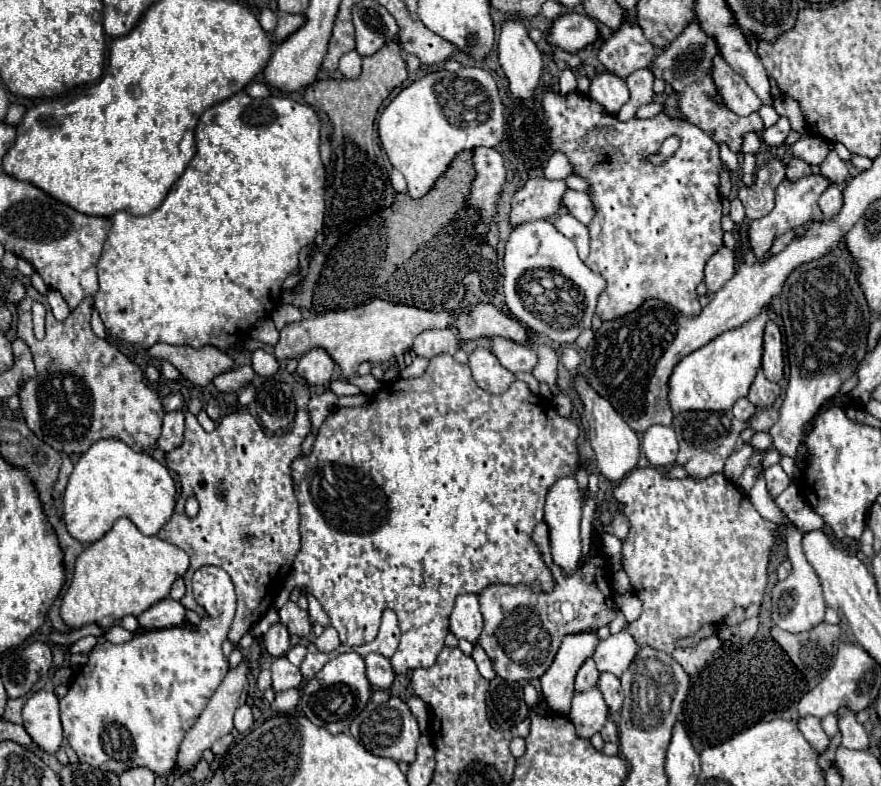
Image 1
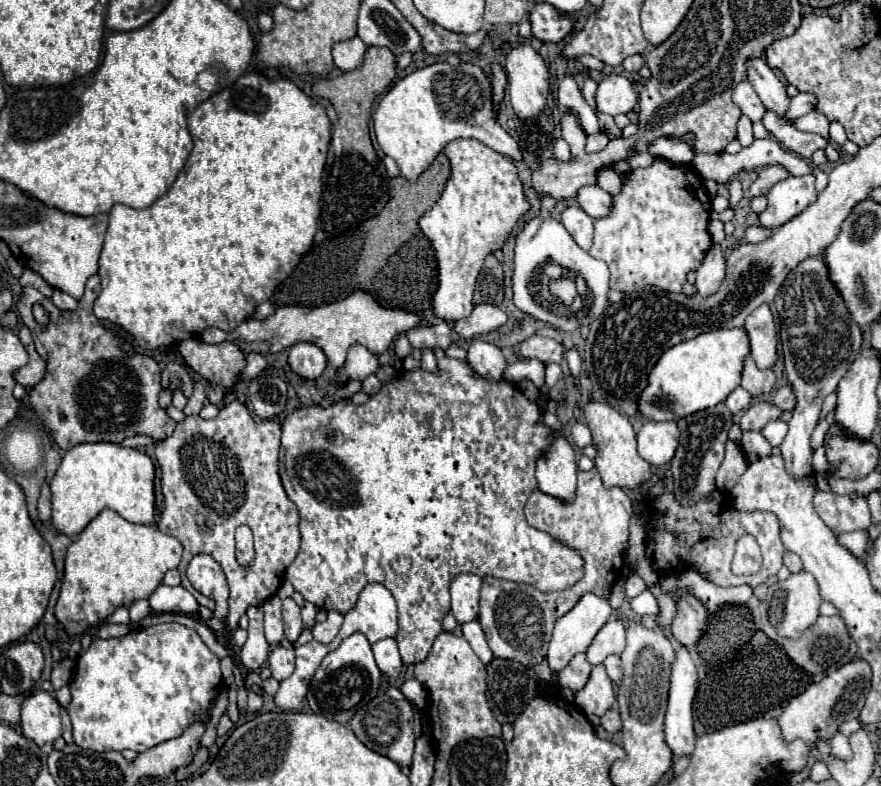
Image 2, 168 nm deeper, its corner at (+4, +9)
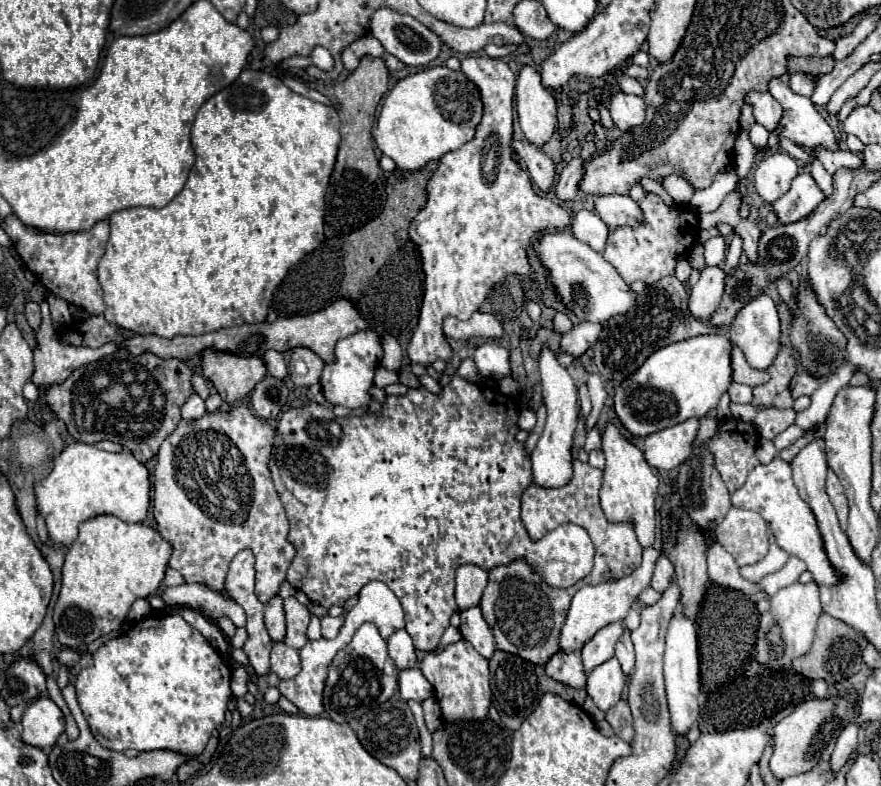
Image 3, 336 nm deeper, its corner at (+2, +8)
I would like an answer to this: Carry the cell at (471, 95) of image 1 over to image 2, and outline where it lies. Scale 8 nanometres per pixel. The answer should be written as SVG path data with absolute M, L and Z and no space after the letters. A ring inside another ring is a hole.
M438 62L414 70L394 84L378 102L372 122L382 152L396 160L400 174L414 182L444 146L458 138L476 138L512 160L522 160L518 142L498 124L492 110L492 86L476 64L450 66Z

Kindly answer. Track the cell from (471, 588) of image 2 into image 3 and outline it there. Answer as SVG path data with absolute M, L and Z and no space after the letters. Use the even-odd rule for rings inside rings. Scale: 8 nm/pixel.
M460 565L456 571L456 603L460 611L480 605L488 573L476 565Z

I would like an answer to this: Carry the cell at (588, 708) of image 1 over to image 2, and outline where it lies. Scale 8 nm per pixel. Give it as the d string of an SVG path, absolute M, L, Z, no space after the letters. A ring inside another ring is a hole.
M598 664L598 666L592 668L590 680L586 682L586 686L580 692L576 692L574 702L576 702L578 708L582 708L582 712L586 716L590 716L590 714L602 716L616 702L614 684L606 676L604 664Z

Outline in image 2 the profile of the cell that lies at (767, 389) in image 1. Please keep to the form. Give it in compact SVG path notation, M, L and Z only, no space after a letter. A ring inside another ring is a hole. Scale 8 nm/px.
M752 356L744 358L744 370L742 370L742 388L746 388L752 396L764 396L772 390L776 382L776 376L772 370L758 370Z

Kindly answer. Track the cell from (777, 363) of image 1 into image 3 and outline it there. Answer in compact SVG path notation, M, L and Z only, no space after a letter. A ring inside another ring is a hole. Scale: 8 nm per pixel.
M760 295L756 299L752 299L738 313L738 317L730 329L730 339L736 347L740 347L744 351L748 363L754 369L768 369L780 349L780 321L778 321L778 311L776 311L774 301L768 295Z

